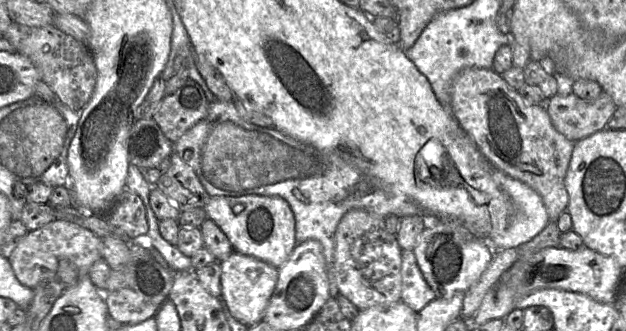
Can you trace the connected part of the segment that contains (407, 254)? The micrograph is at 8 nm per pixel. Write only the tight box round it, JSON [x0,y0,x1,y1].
[401,249,436,313]

